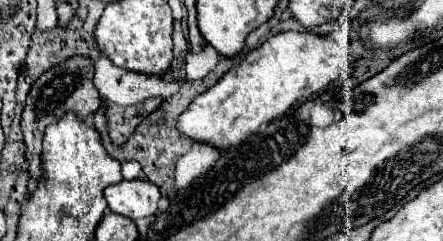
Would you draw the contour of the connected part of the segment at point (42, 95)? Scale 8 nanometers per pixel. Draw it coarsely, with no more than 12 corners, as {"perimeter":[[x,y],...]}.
{"perimeter":[[68,57],[28,93],[22,133],[30,187],[40,177],[44,129],[102,107],[94,61]]}

